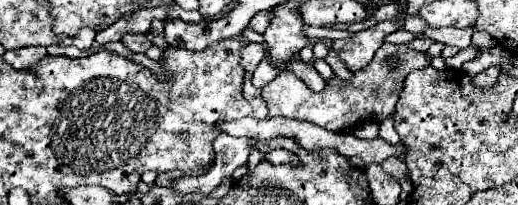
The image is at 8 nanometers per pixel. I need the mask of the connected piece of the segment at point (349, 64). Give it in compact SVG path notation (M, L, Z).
M398 20L380 22L370 30L352 34L350 38L334 40L332 50L344 60L344 64L350 72L358 72L358 70L362 70L364 66L370 64L374 52L382 46L382 38L390 32L396 32L398 28L400 28Z

